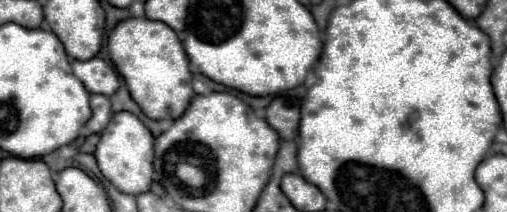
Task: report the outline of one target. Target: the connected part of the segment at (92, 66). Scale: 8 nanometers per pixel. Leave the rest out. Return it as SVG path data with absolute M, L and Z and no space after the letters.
M92 58L92 60L86 60L86 62L74 60L72 72L74 72L74 76L78 76L82 80L84 88L92 94L110 96L120 86L116 70L108 62L104 62L102 58Z

